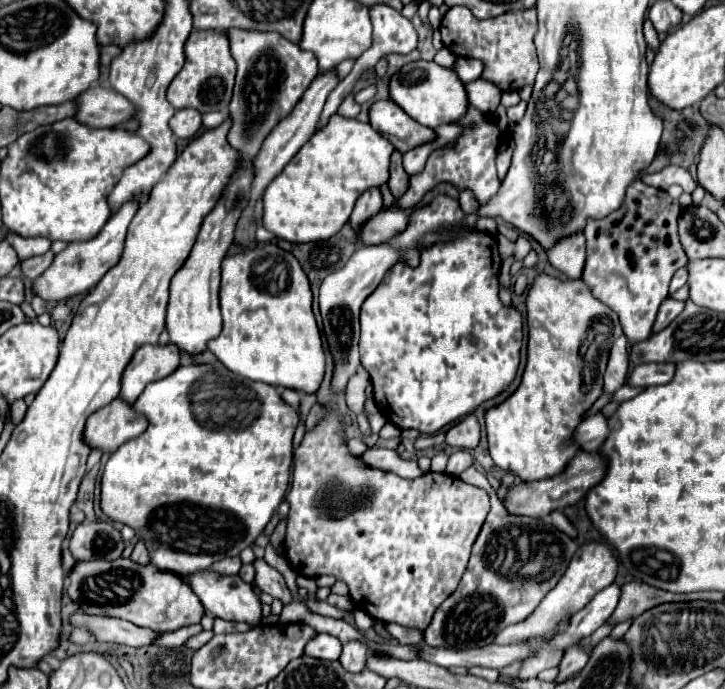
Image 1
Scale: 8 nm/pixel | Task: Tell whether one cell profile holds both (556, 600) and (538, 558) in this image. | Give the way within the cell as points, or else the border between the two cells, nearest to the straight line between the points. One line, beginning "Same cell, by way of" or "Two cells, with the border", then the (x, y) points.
Two cells, with the border (532, 614), (540, 605), (540, 602), (550, 593), (550, 590), (556, 587), (560, 578), (568, 569), (570, 562)

